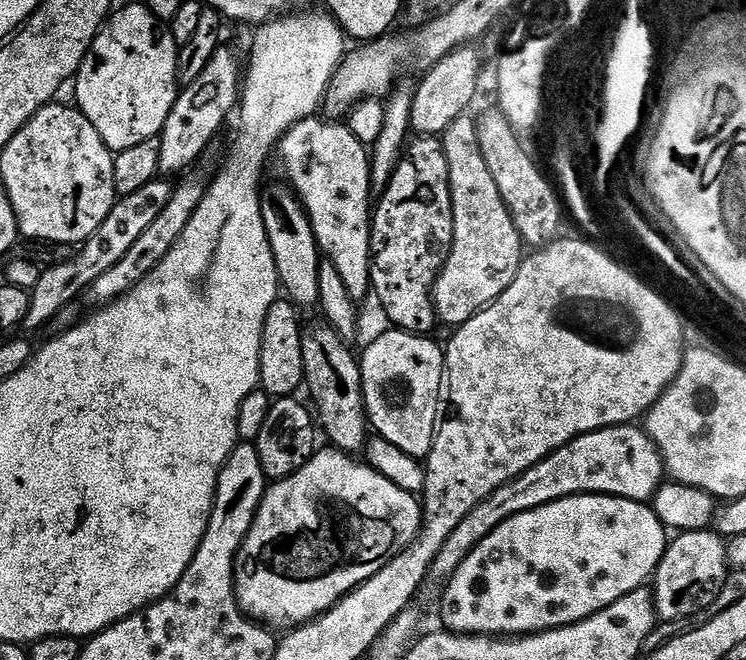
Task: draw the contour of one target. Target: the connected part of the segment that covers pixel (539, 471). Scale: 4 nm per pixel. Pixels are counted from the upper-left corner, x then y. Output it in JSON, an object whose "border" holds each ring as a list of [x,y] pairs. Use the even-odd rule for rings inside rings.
{"border":[[[618,424],[614,428],[600,428],[597,432],[588,432],[585,436],[578,437],[577,440],[571,440],[566,446],[562,446],[557,452],[552,452],[534,466],[530,466],[520,476],[498,486],[498,490],[494,490],[494,494],[490,494],[486,498],[482,498],[482,502],[478,502],[480,508],[474,506],[474,510],[470,510],[470,514],[466,514],[466,518],[462,518],[462,522],[458,522],[458,526],[454,526],[454,530],[433,558],[430,567],[431,579],[440,580],[439,582],[447,581],[449,576],[455,574],[457,566],[464,561],[465,556],[476,547],[476,543],[482,538],[486,538],[486,534],[490,534],[502,522],[506,522],[506,518],[510,518],[514,514],[534,510],[538,506],[561,500],[567,496],[585,494],[621,496],[627,500],[649,501],[662,483],[662,462],[656,444],[649,439],[647,431],[636,427],[638,426]]]}

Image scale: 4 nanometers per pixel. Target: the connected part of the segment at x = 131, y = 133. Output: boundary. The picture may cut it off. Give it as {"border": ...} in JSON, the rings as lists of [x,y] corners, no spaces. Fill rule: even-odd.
{"border":[[[143,3],[113,11],[96,33],[74,77],[74,104],[113,154],[130,150],[138,142],[157,139],[166,126],[178,95],[176,51],[177,42],[165,21],[154,18]]]}

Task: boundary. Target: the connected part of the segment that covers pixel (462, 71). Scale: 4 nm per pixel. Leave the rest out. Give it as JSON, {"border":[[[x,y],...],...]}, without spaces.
{"border":[[[456,48],[423,73],[424,78],[413,91],[411,104],[411,129],[417,135],[441,135],[468,110],[476,96],[480,74],[480,58],[473,48]]]}

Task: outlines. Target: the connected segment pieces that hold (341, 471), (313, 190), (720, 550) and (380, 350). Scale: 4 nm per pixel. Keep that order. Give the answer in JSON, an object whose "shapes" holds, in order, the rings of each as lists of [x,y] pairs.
{"shapes":[[[[332,446],[326,448],[325,452],[313,451],[311,458],[294,474],[265,487],[256,517],[236,554],[236,603],[255,623],[291,630],[316,619],[379,572],[380,565],[397,547],[396,532],[400,532],[399,543],[407,546],[418,531],[422,504],[413,493],[394,486],[390,478],[378,474],[367,463],[359,464],[349,453]]],[[[313,118],[289,129],[278,143],[279,152],[280,164],[288,175],[287,183],[308,217],[316,247],[326,257],[335,279],[341,280],[344,272],[337,272],[340,264],[332,264],[336,261],[336,248],[352,248],[348,240],[360,240],[360,236],[372,240],[370,204],[368,208],[372,189],[369,149],[354,138],[347,123]]],[[[697,530],[694,532],[681,532],[675,537],[677,540],[667,545],[664,556],[656,566],[654,579],[650,584],[650,595],[654,601],[654,612],[661,621],[676,622],[679,616],[684,616],[704,595],[715,593],[725,579],[724,564],[726,568],[726,544],[721,537],[712,530]]],[[[391,328],[365,345],[358,362],[364,414],[371,431],[398,446],[398,450],[417,458],[427,457],[432,448],[432,436],[438,423],[438,397],[446,376],[445,351],[432,338]]]]}

